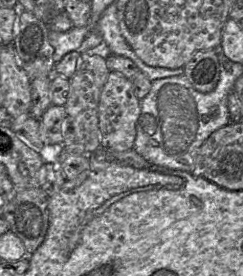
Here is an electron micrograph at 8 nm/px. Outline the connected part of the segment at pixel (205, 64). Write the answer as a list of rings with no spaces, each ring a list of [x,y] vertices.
[[[215,50],[194,53],[184,66],[184,75],[197,91],[213,91],[220,77],[220,65]]]

